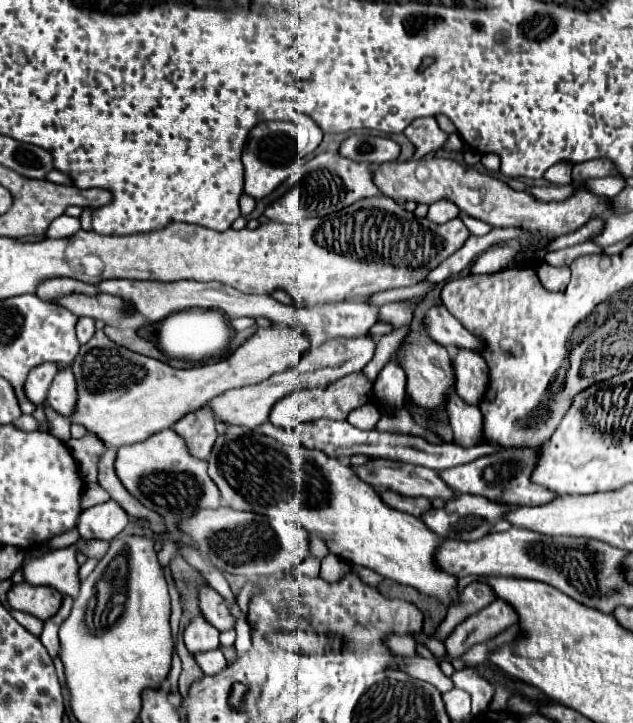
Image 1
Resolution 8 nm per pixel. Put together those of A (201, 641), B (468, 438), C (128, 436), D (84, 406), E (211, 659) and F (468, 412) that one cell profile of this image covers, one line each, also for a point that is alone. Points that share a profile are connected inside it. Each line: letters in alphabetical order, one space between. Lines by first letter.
A
B F
C D
E

